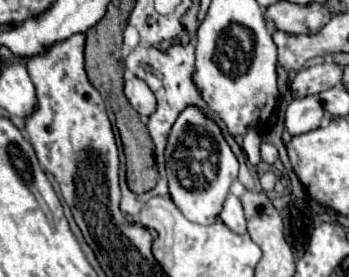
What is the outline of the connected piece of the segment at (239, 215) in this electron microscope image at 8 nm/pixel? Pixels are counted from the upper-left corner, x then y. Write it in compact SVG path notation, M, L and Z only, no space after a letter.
M227 195L225 203L223 203L223 211L221 211L221 221L225 225L229 225L235 233L245 233L245 217L243 217L243 207L241 201L235 195Z

